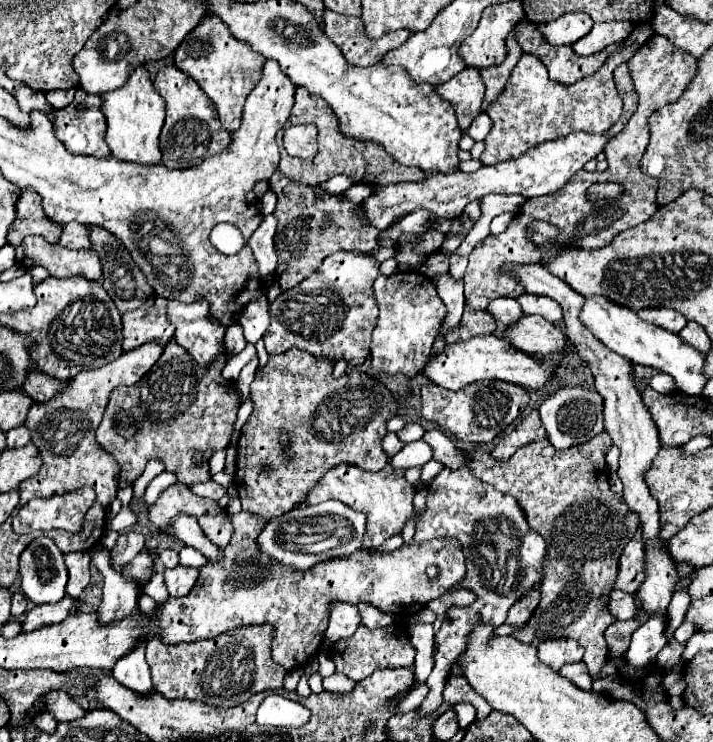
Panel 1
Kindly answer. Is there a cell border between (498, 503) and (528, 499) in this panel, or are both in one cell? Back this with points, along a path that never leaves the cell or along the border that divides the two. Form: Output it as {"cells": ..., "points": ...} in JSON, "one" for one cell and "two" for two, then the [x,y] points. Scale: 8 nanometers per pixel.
{"cells":"two","points":[[473,473],[477,479],[489,483],[497,491],[514,497],[523,508],[529,527],[542,537]]}

